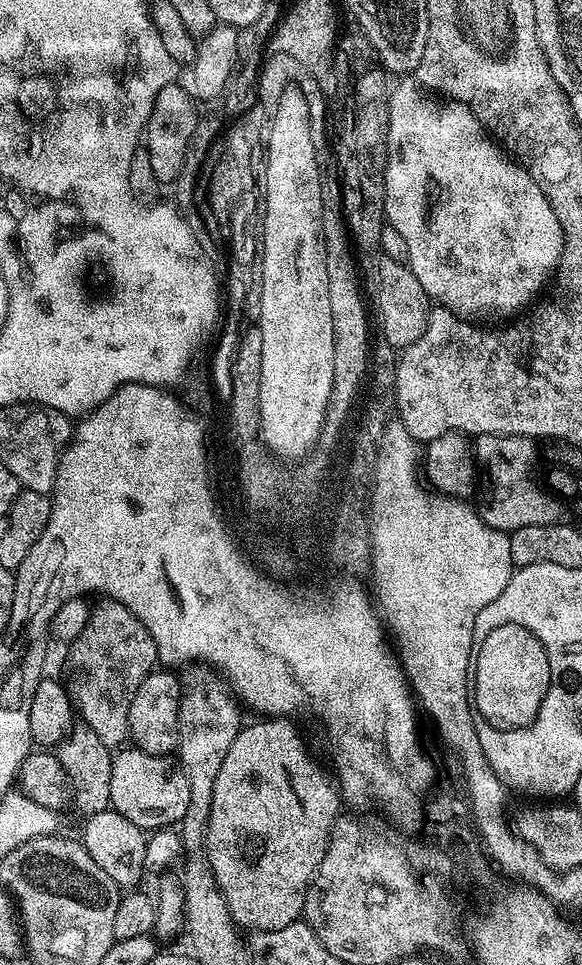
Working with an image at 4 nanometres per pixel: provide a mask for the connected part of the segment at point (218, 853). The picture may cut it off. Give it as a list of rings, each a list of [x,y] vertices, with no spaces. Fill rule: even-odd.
[[[260,719],[241,727],[230,750],[226,750],[226,758],[222,758],[222,770],[218,770],[218,778],[214,778],[214,796],[210,802],[208,823],[204,825],[204,853],[208,855],[208,865],[220,888],[222,898],[226,898],[226,906],[230,910],[234,925],[241,929],[248,928],[247,930],[252,932],[273,932],[282,930],[282,926],[295,924],[303,917],[308,888],[312,884],[312,879],[316,877],[318,866],[328,849],[332,828],[342,812],[340,800],[342,792],[333,791],[329,780],[325,779],[323,773],[313,767],[311,760],[308,759],[305,753],[305,737],[300,730],[293,731],[285,723],[264,724]]]

